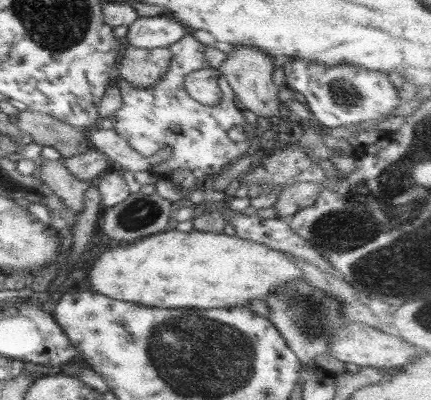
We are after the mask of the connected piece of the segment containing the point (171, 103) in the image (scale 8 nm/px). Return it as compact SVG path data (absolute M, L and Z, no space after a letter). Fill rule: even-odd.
M193 33L185 35L181 41L173 43L168 48L171 51L169 70L153 84L153 86L133 86L125 78L115 76L123 103L113 114L114 130L119 132L139 154L149 157L171 149L171 156L153 167L152 174L159 178L170 177L175 169L200 169L206 178L213 173L220 174L231 164L234 164L254 143L259 131L245 120L242 110L235 105L235 94L223 76L218 76L221 98L215 105L203 105L195 101L184 86L186 74L199 69L214 69L221 66L227 58L227 53L203 45L195 39ZM233 127L243 127L247 140L235 142L229 138L227 131Z

